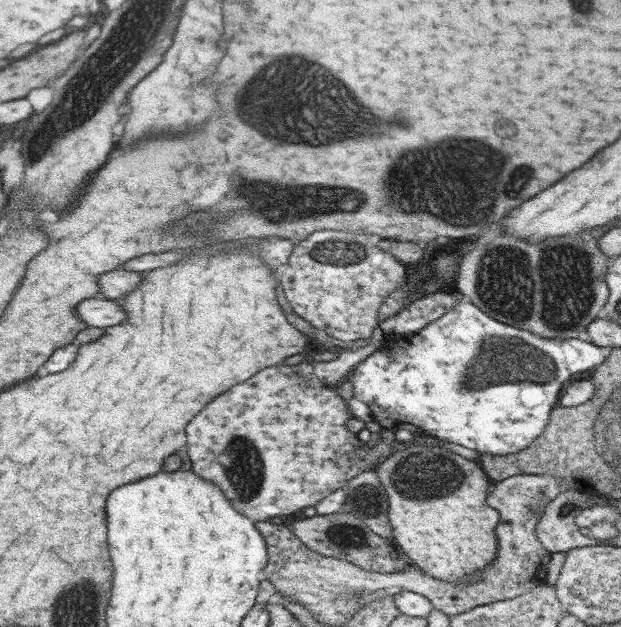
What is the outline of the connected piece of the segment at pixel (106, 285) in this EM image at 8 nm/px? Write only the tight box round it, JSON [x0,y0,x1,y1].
[100,269,143,300]

